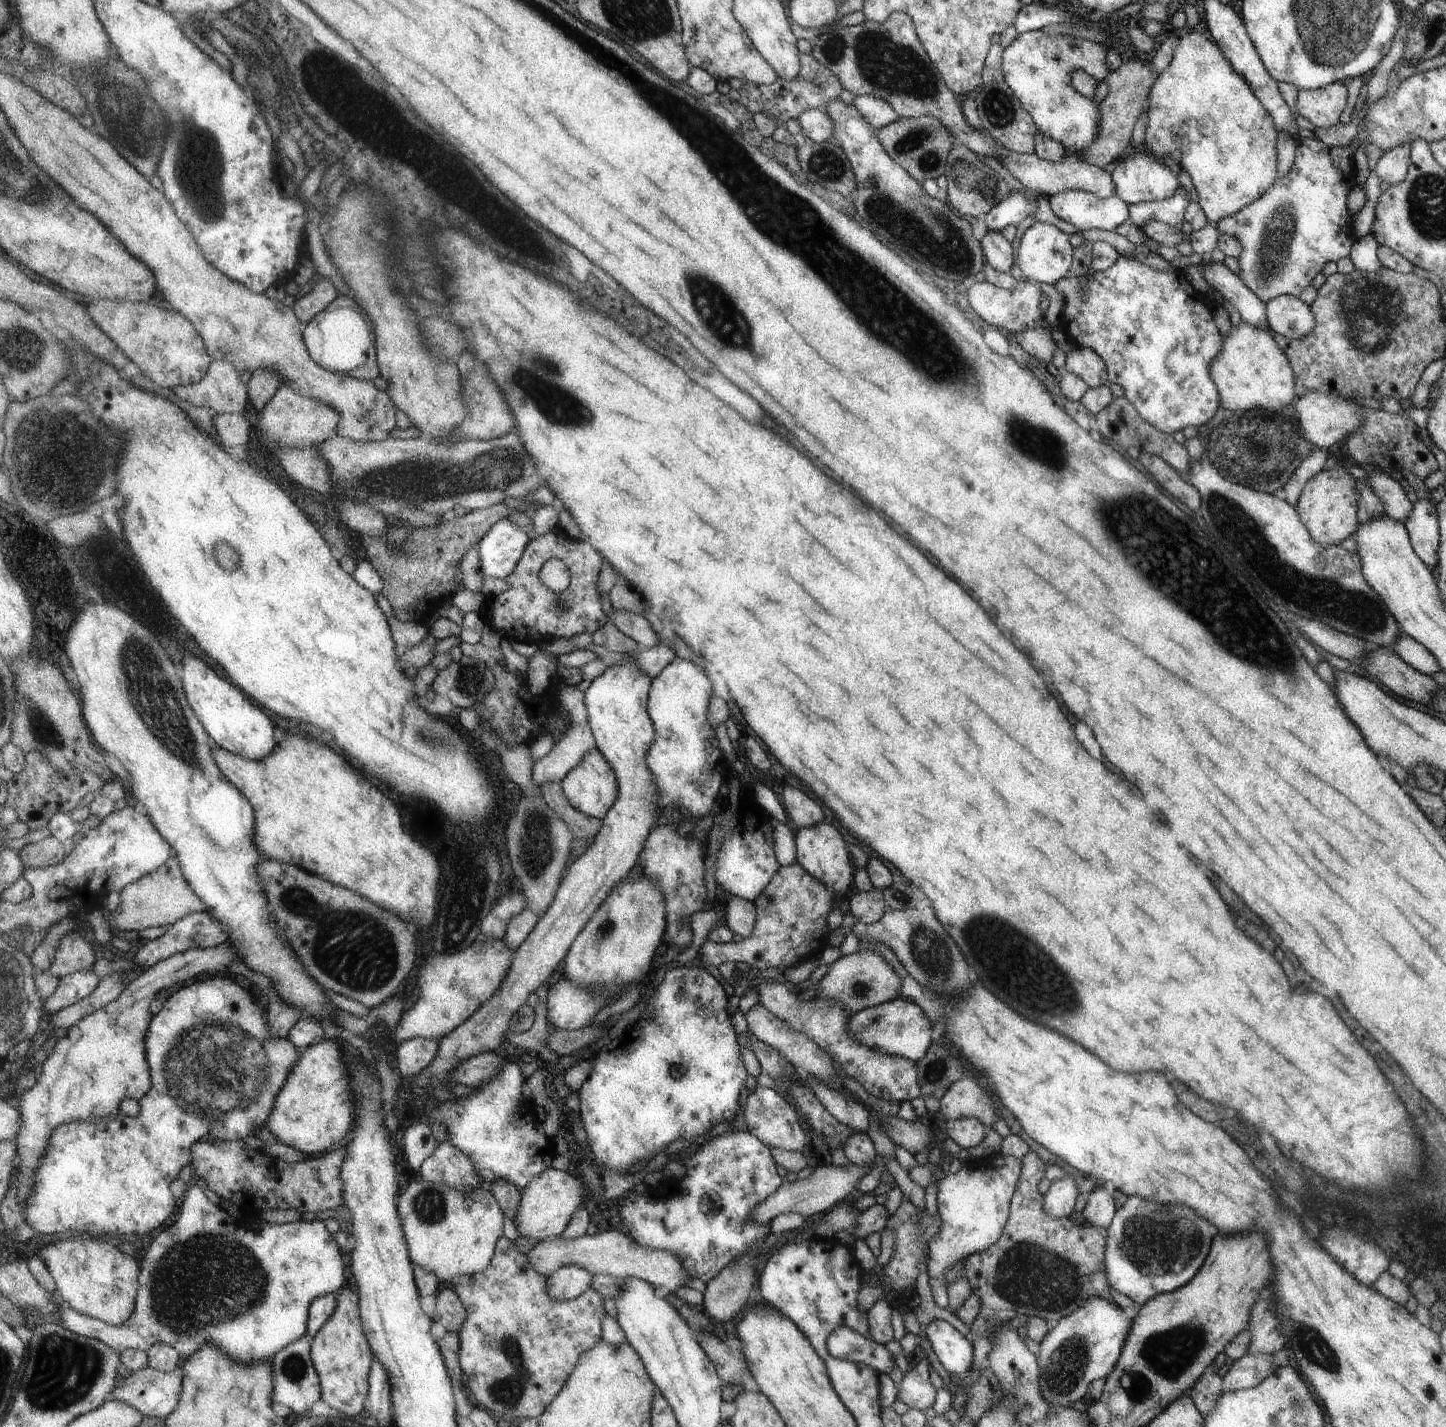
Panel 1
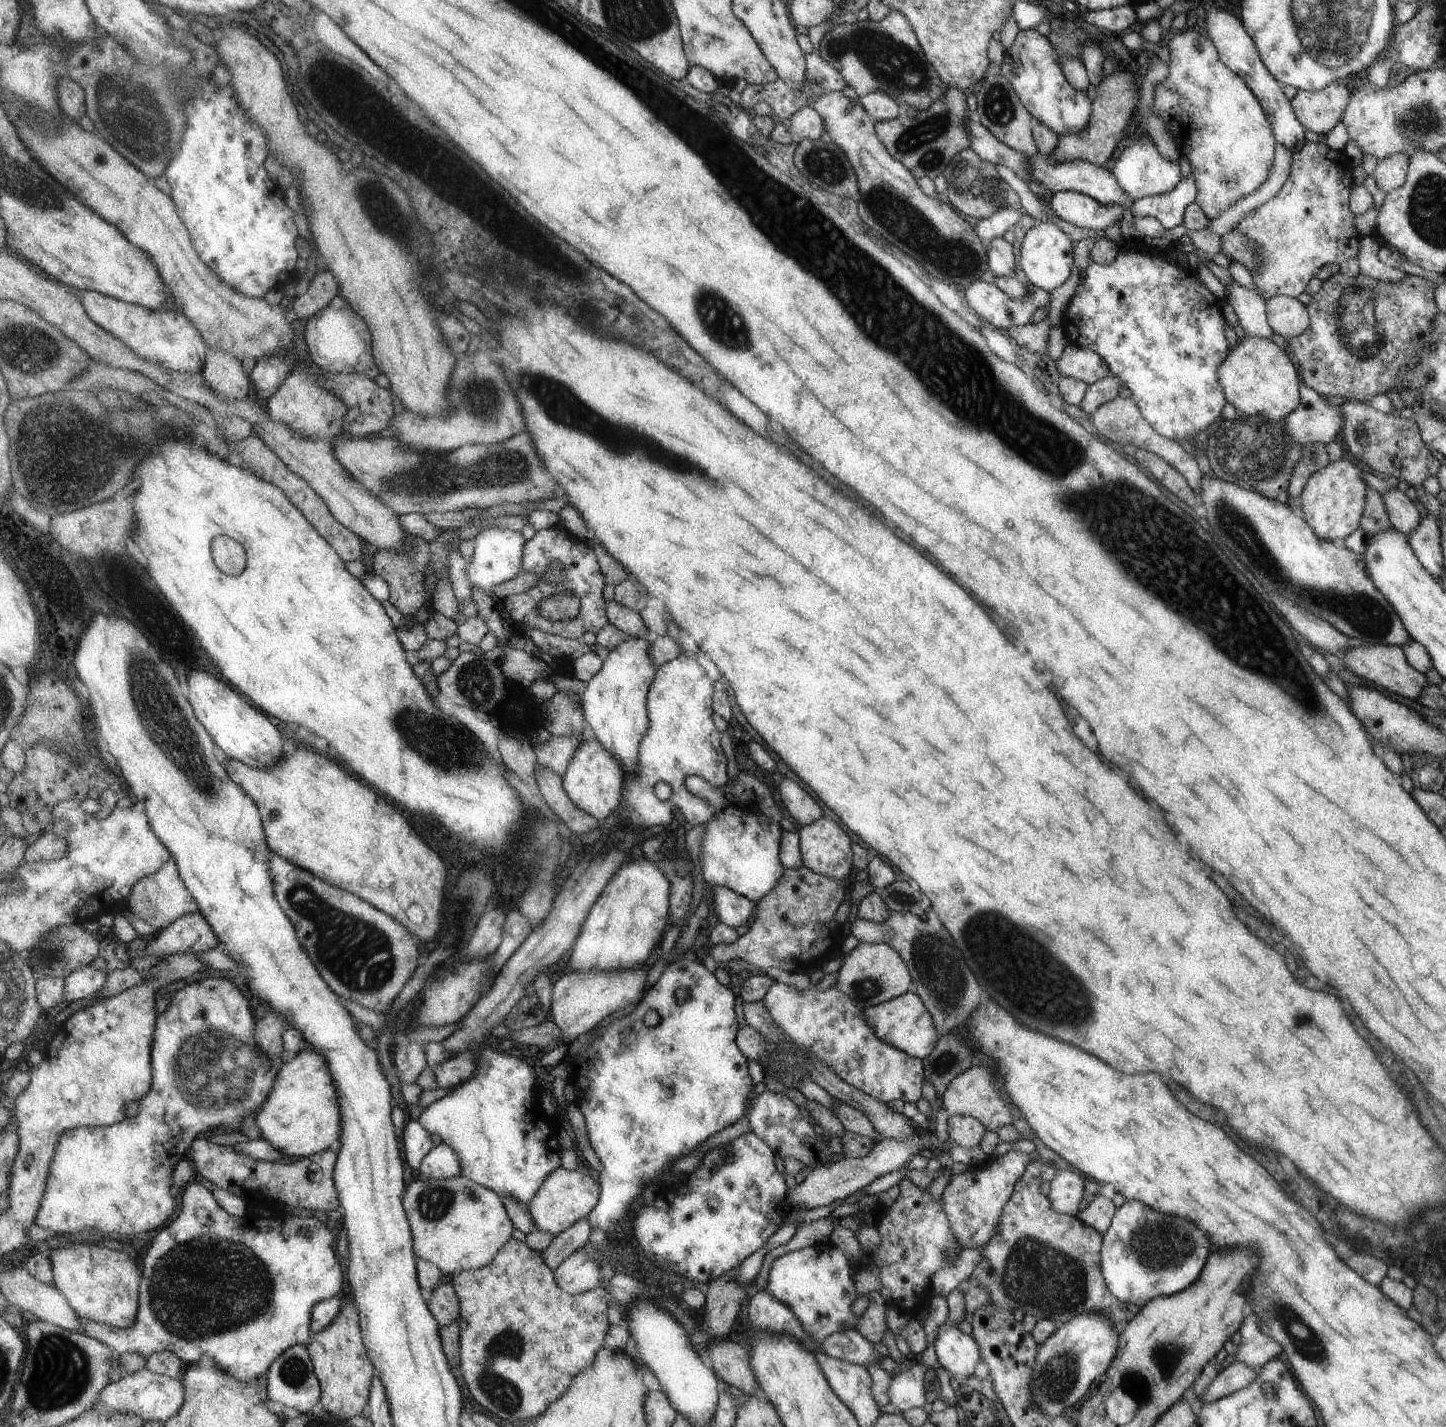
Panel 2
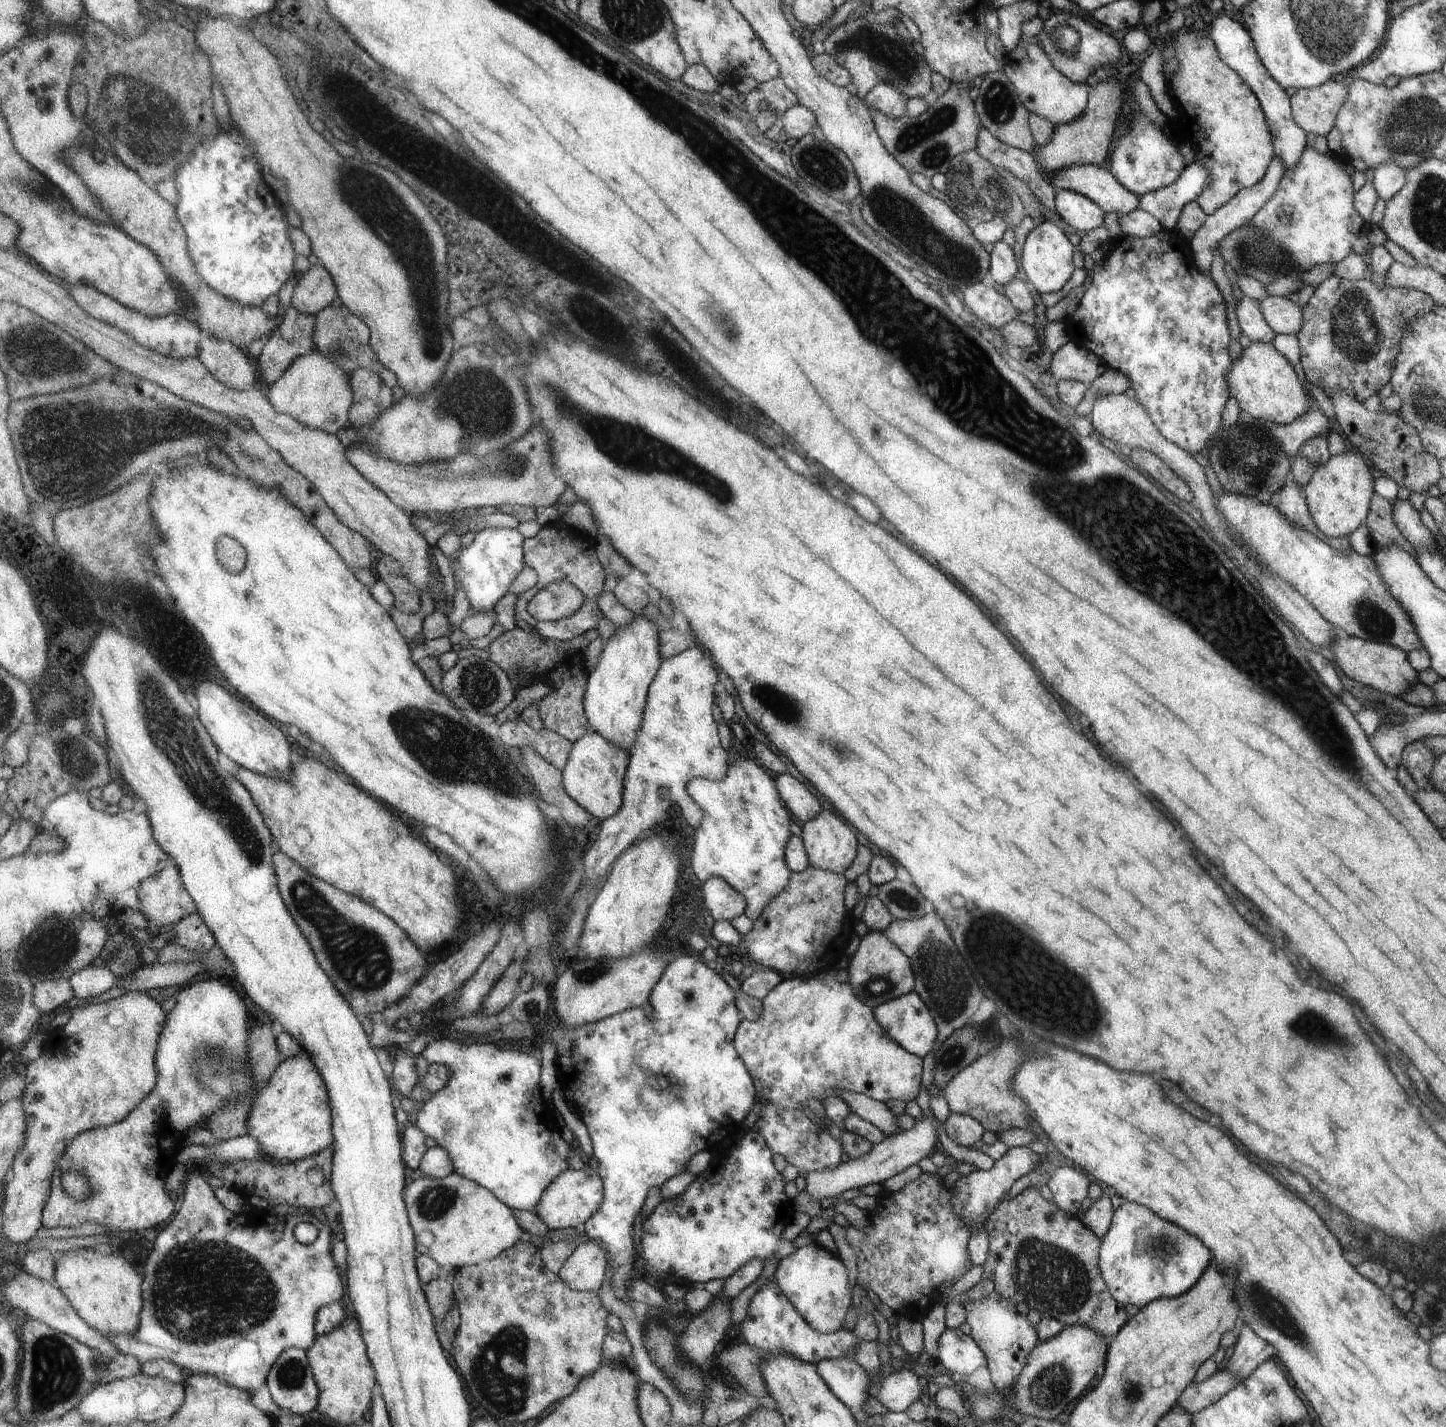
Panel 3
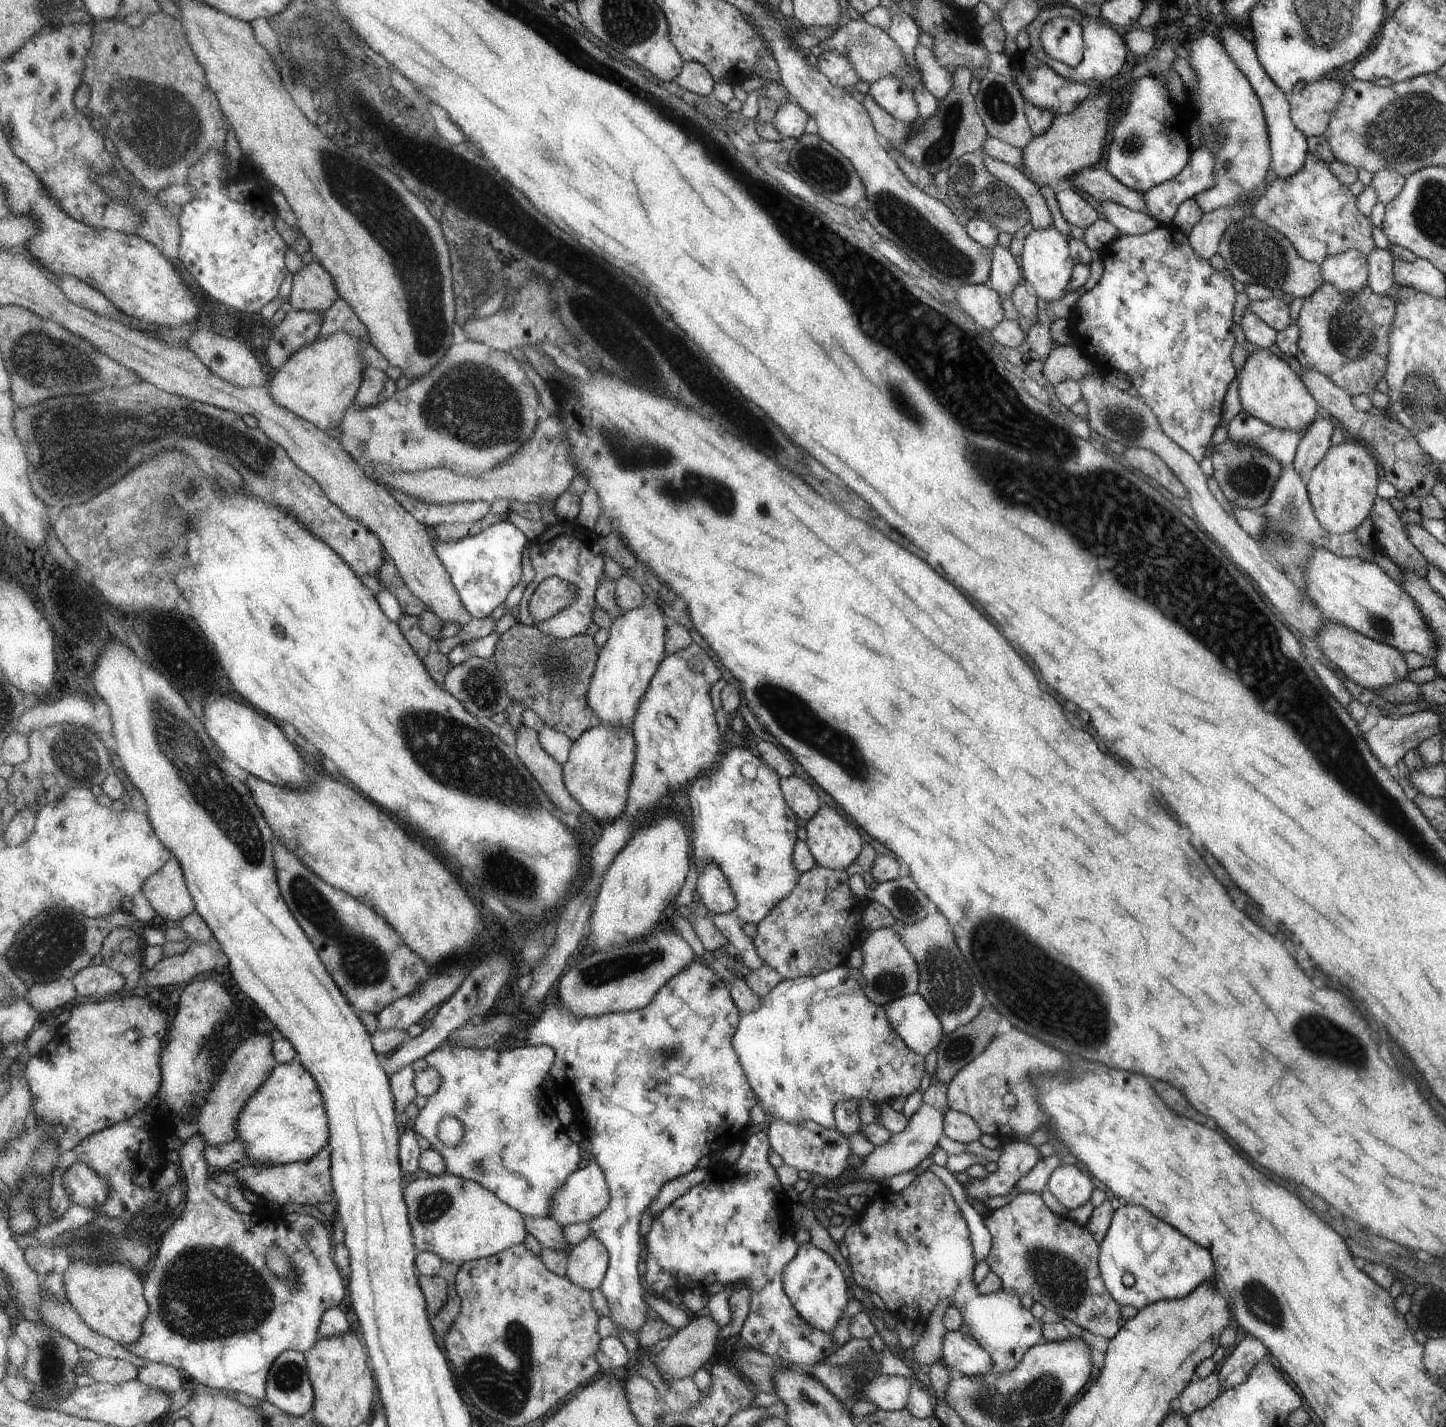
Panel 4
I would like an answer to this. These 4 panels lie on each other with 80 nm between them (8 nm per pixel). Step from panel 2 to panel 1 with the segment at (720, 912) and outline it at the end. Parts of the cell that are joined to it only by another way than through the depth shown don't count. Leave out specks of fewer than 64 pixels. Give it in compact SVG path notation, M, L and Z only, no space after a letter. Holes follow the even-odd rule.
M730 894L723 906L725 906L725 924L727 928L734 935L747 938L756 918L754 903Z

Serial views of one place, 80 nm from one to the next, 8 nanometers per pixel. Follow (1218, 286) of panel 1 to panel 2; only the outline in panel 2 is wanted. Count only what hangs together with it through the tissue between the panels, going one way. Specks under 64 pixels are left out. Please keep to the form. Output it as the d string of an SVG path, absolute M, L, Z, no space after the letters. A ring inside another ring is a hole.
M1234 280L1223 286L1226 293L1226 306L1235 313L1238 324L1245 334L1269 339L1273 330L1266 319L1265 300L1257 294L1257 291L1249 290Z

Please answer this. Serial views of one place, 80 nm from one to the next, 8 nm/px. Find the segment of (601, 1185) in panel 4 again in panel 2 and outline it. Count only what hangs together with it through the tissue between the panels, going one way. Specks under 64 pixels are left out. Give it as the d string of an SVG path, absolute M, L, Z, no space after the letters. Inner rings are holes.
M585 1166L574 1171L559 1167L546 1178L541 1190L528 1205L537 1229L550 1235L558 1235L572 1227L579 1219L587 1217L598 1205L601 1193L602 1186L599 1180L595 1180L591 1174L586 1174Z

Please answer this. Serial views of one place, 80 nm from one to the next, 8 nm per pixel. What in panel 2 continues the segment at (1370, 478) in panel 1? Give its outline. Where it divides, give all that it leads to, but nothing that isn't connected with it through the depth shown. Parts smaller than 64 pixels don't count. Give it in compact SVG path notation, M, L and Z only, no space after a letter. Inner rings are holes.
M1397 487L1383 492L1381 498L1386 508L1390 526L1409 536L1419 518L1419 512L1415 508L1414 501L1411 501Z

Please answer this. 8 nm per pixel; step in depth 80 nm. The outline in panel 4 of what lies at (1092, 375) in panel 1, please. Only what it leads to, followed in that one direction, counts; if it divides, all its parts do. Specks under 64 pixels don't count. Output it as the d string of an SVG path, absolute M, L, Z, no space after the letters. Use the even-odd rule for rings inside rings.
M1075 344L1054 345L1044 362L1042 374L1047 382L1055 385L1071 379L1080 381L1098 367L1087 359Z

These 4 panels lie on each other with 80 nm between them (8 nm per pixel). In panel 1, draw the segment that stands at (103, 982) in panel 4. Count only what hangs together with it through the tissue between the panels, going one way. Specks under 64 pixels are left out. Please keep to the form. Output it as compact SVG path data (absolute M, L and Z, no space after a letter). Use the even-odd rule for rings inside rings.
M82 970L60 979L57 990L44 1002L44 1010L54 1015L86 996L93 994L102 978L92 971Z

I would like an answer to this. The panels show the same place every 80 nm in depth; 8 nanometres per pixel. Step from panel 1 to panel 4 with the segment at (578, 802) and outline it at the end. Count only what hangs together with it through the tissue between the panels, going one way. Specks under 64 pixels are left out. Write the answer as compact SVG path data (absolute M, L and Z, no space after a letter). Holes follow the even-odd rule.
M597 723L578 741L574 741L569 760L564 764L566 788L582 804L584 810L603 823L619 818L626 809L630 796L630 784L633 781L634 766L638 757L638 742L632 727L614 727L610 724Z

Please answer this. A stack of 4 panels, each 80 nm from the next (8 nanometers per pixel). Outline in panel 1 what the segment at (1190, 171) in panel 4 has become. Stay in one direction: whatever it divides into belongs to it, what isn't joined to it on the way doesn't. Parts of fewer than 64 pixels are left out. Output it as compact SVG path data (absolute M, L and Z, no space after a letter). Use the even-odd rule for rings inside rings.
M1181 186L1179 190L1175 190L1173 196L1164 200L1129 204L1128 220L1139 228L1147 221L1160 222L1169 226L1180 225L1184 220L1184 208L1189 203L1189 197Z

